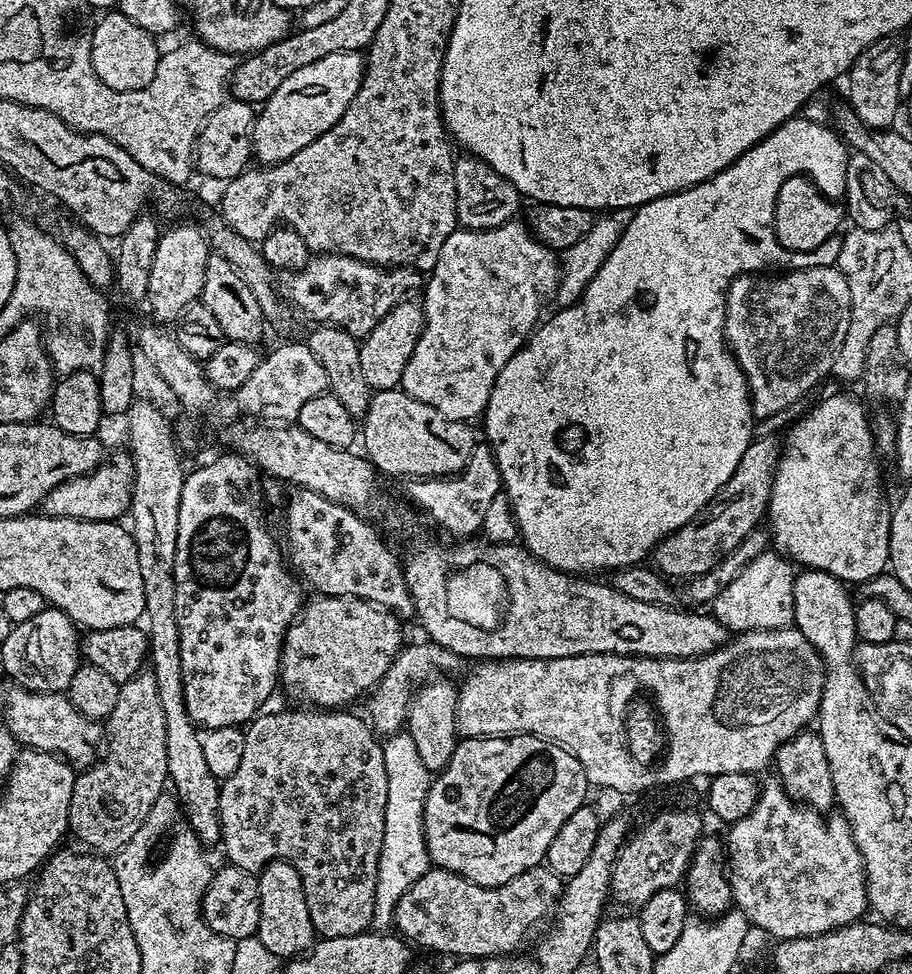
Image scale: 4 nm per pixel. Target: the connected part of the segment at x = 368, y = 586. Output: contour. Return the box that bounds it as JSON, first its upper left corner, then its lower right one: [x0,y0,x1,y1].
[284,488,414,618]

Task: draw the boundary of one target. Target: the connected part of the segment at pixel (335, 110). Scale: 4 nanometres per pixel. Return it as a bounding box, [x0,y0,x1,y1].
[252,52,366,166]

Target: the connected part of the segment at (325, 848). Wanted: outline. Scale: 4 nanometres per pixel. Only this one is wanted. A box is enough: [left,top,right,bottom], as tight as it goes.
[220,710,386,939]

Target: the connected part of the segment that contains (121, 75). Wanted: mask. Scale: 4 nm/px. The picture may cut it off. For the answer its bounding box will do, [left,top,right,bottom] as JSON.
[90,10,162,92]

